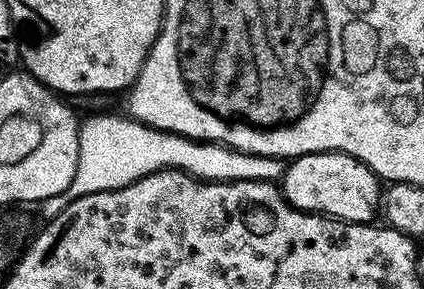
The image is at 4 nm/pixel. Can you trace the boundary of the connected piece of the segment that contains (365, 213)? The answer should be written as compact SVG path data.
M316 151L285 166L282 194L290 206L300 211L345 219L348 223L372 223L382 207L382 180L366 164L344 151Z

